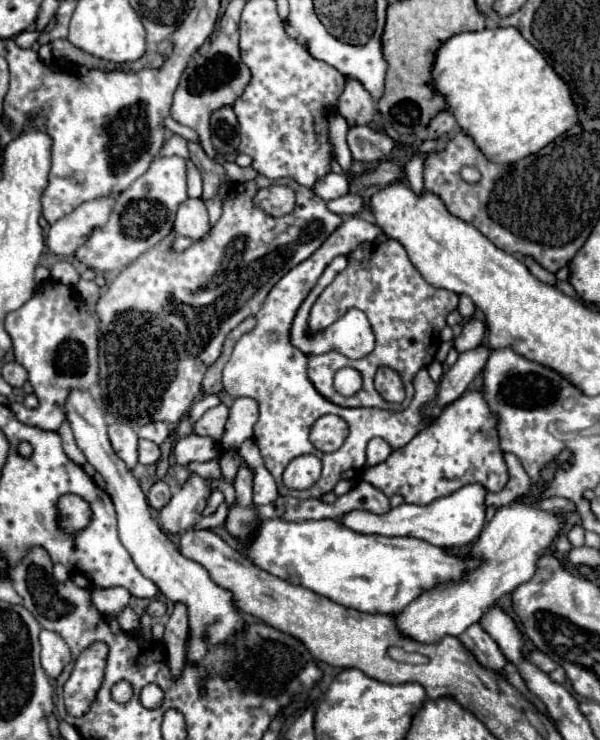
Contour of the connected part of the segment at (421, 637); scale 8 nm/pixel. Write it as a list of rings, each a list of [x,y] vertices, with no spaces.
[[[522,499],[498,507],[494,519],[484,525],[478,541],[470,551],[470,555],[478,559],[480,565],[458,581],[446,581],[432,587],[430,591],[424,591],[400,615],[396,615],[398,629],[420,643],[436,643],[444,635],[456,637],[464,633],[472,623],[478,623],[480,615],[484,615],[484,611],[502,595],[532,579],[536,573],[536,561],[546,549],[552,547],[564,523],[566,519],[562,515],[536,509]]]

